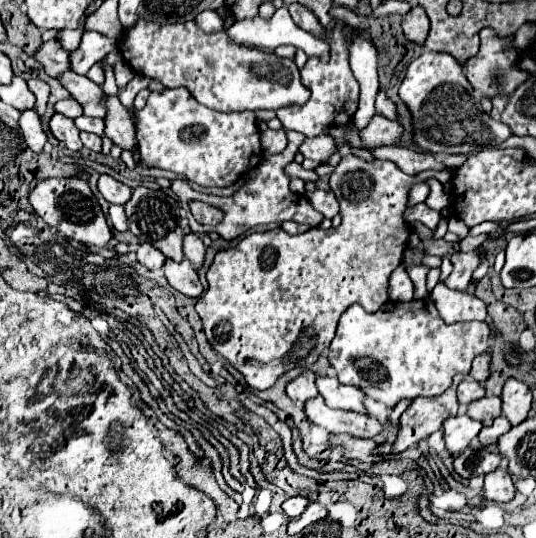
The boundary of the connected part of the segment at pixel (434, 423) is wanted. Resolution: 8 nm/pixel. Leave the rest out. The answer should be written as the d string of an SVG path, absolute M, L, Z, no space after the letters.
M457 375L453 379L453 385L437 395L437 397L419 397L411 403L411 407L401 415L399 429L391 441L385 441L377 449L373 449L375 455L391 455L401 453L407 447L417 445L421 439L429 437L431 433L441 429L441 423L447 417L457 415L457 385L463 381L463 375Z

